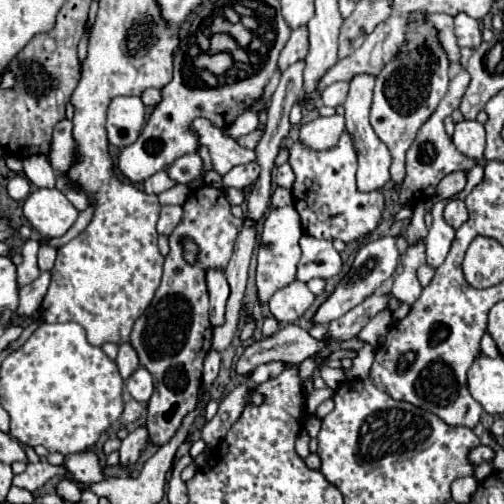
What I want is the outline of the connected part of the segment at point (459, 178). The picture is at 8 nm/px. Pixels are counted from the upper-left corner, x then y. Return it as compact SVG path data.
M451 172L451 174L447 174L447 176L437 184L433 200L443 200L443 198L449 198L449 196L461 192L463 186L465 186L465 182L467 182L465 172Z

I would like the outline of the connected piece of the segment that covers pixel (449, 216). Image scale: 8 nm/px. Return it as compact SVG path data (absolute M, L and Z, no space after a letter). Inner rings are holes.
M451 200L447 206L445 206L445 222L453 228L459 228L465 220L467 220L467 208L461 200Z

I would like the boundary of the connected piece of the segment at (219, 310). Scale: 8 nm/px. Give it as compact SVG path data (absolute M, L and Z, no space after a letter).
M223 270L209 272L207 288L209 288L209 318L213 326L219 326L225 320L225 304L229 298L229 284L225 280Z

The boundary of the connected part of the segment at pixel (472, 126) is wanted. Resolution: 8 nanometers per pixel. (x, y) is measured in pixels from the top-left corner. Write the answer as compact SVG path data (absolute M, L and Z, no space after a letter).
M463 120L455 126L455 136L453 136L455 148L475 164L485 162L485 128L477 120Z

